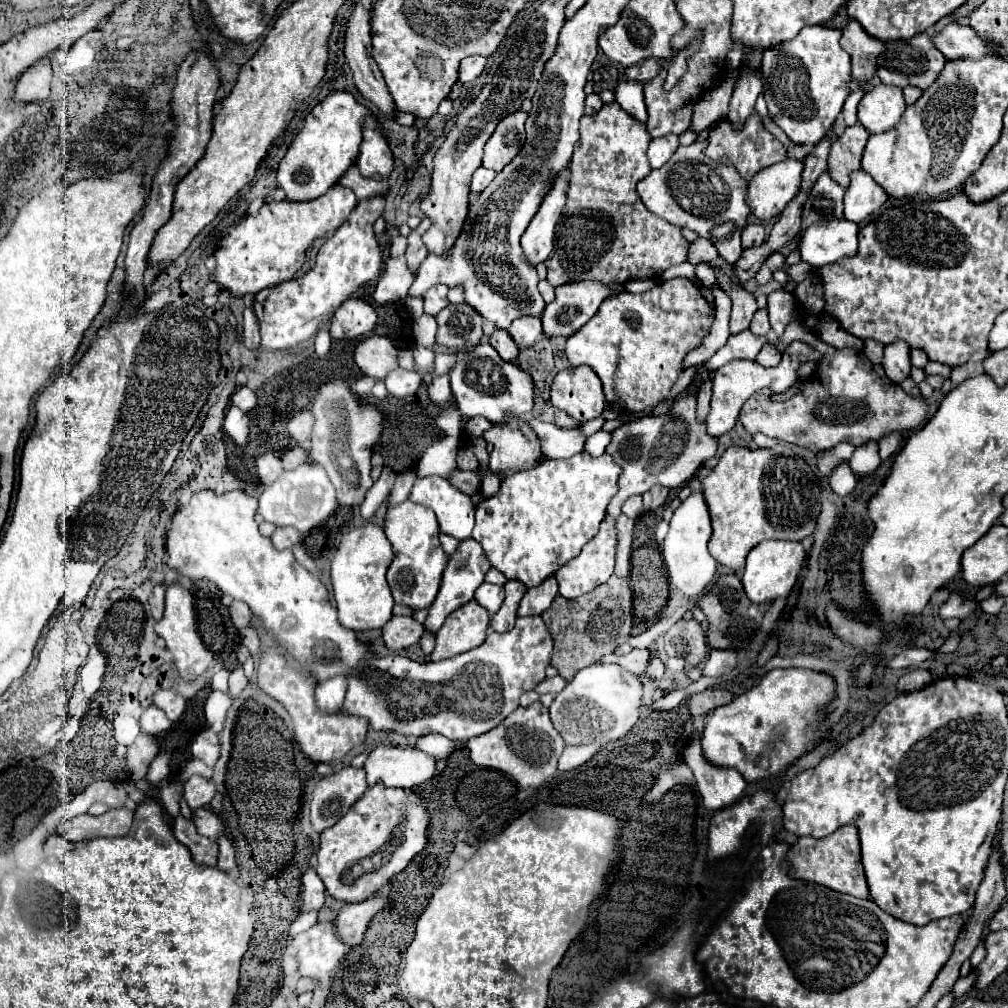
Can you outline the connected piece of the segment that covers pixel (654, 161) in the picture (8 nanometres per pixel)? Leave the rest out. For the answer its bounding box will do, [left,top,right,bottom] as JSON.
[648,134,680,168]

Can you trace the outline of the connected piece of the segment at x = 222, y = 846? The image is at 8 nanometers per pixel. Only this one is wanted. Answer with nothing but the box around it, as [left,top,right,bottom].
[218,836,236,872]

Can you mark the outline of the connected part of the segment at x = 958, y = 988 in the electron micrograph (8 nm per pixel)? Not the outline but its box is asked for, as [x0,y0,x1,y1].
[952,969,976,998]

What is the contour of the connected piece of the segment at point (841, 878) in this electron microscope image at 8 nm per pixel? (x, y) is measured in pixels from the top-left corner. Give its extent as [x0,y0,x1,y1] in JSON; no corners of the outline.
[788,826,868,898]

